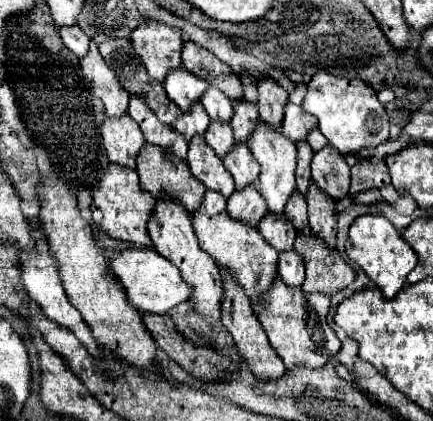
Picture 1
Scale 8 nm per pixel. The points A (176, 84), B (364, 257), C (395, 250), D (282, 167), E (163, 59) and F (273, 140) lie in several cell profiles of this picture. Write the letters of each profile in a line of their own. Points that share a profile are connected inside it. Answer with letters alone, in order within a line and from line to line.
A
B C
D F
E

